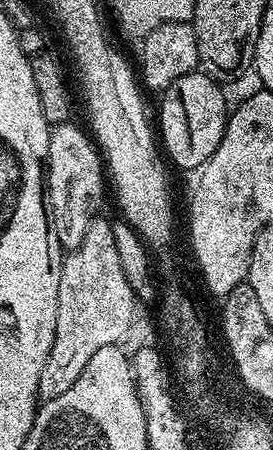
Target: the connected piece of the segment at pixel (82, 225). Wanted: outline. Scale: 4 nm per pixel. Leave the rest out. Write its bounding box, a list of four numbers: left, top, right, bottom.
[44,123,108,251]

